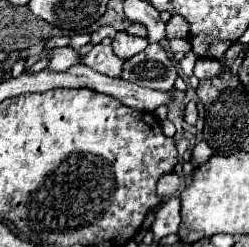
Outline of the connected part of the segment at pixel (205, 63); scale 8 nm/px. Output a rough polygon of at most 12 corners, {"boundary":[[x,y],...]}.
{"boundary":[[198,59],[194,75],[210,79],[222,73],[222,65],[212,59]]}

